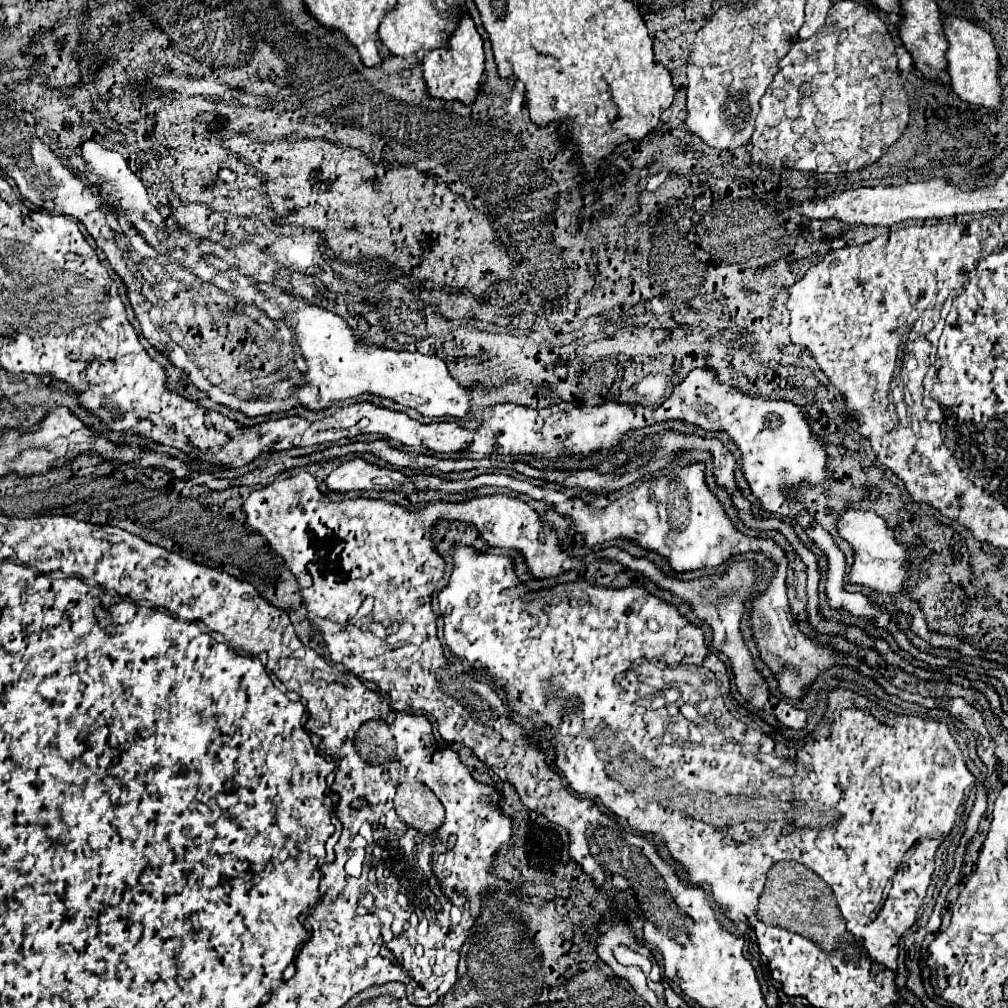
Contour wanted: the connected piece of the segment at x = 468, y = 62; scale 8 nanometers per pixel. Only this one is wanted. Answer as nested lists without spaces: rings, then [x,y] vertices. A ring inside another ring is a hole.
[[[466,15],[460,21],[460,29],[450,37],[450,47],[430,51],[424,55],[424,81],[426,91],[430,97],[446,99],[446,101],[460,101],[464,105],[472,105],[482,91],[482,75],[484,75],[484,49],[482,39],[474,27],[474,21]]]

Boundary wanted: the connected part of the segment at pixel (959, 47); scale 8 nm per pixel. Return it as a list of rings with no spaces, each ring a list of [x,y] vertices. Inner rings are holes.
[[[946,17],[944,35],[950,43],[946,51],[946,59],[948,59],[948,73],[952,79],[954,93],[966,103],[986,109],[1000,109],[1002,105],[1002,85],[998,79],[1000,61],[998,61],[998,49],[990,33],[962,17]]]

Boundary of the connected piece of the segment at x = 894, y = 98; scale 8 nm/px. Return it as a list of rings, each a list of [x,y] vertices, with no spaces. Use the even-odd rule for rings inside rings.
[[[838,1],[832,5],[824,27],[808,41],[796,41],[780,61],[780,71],[760,99],[760,113],[752,133],[752,161],[814,173],[846,173],[878,161],[908,125],[908,97],[898,73],[894,43],[882,19],[864,5]]]

